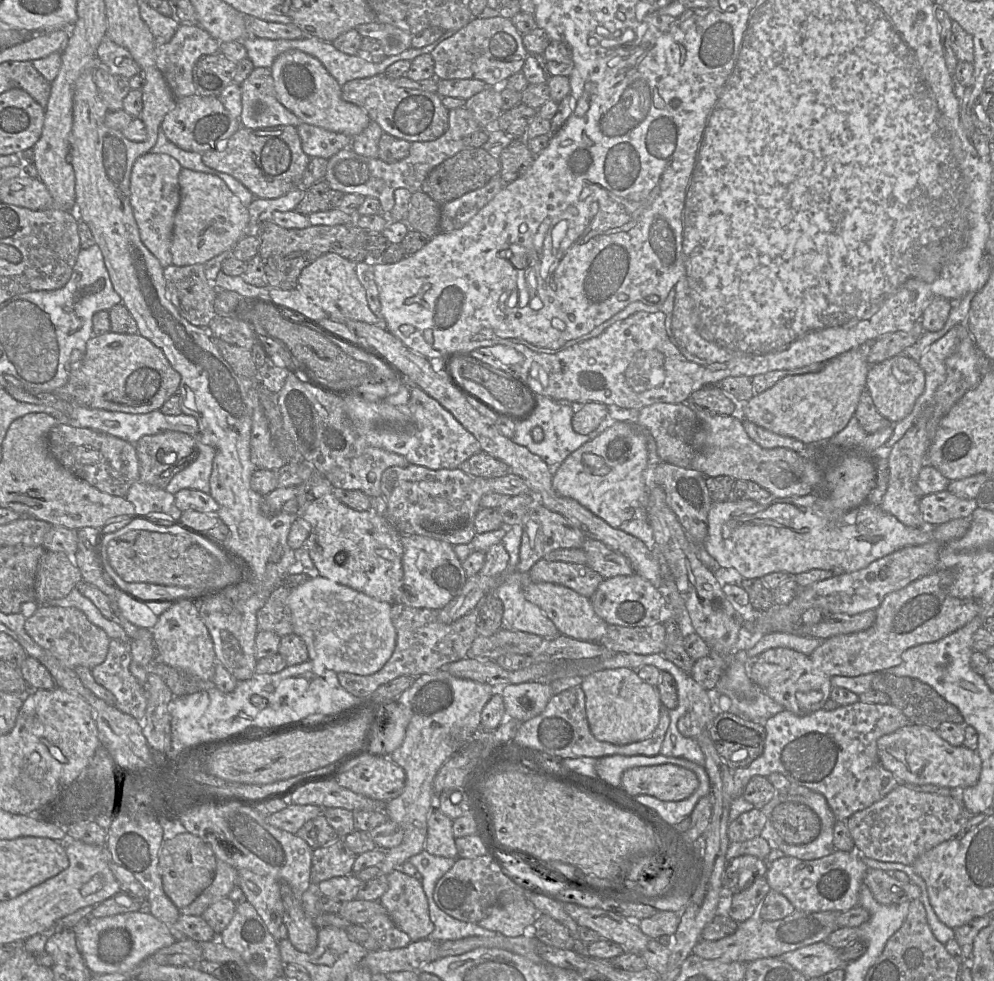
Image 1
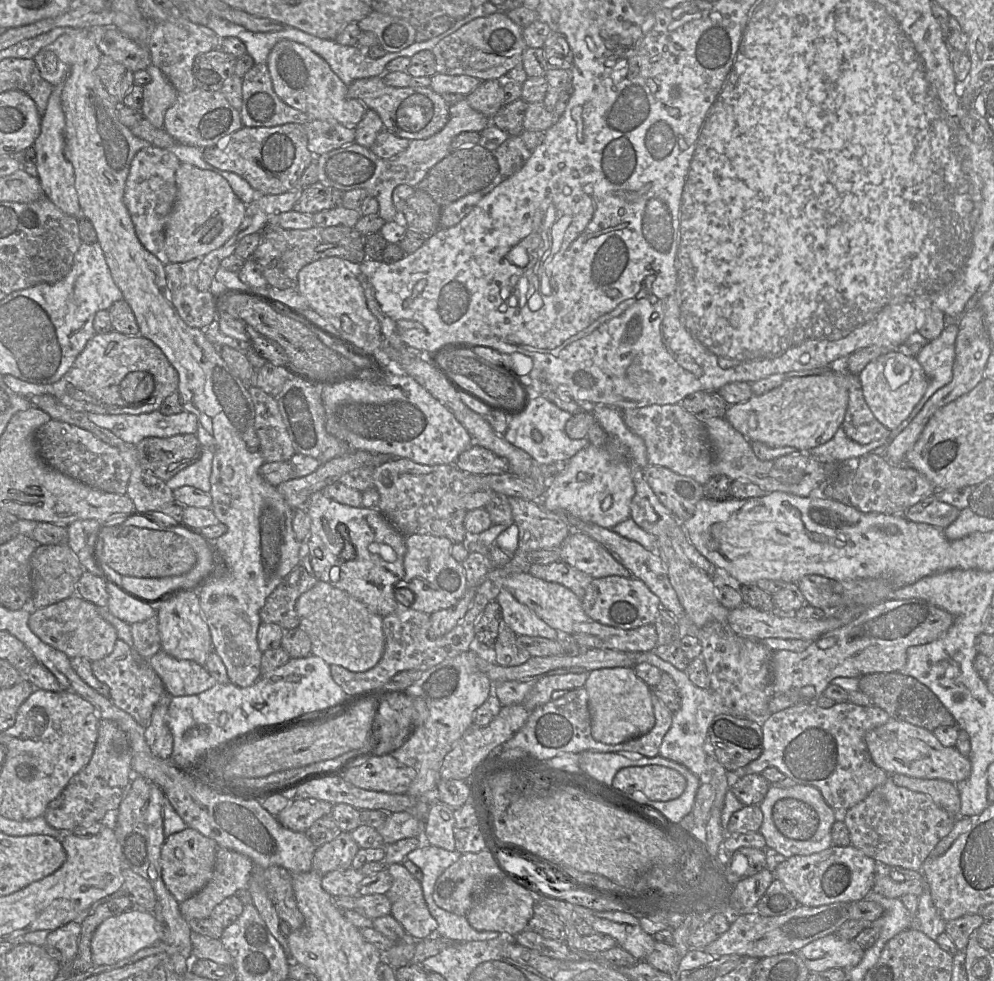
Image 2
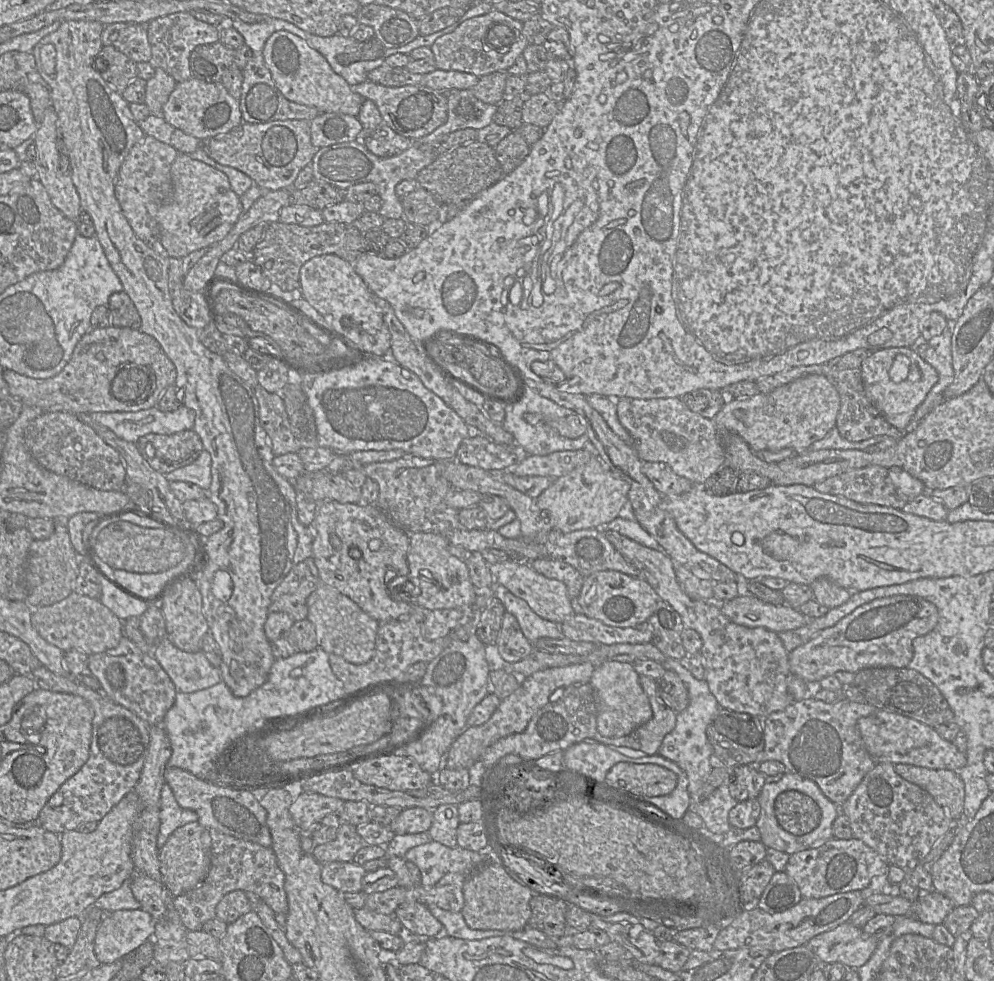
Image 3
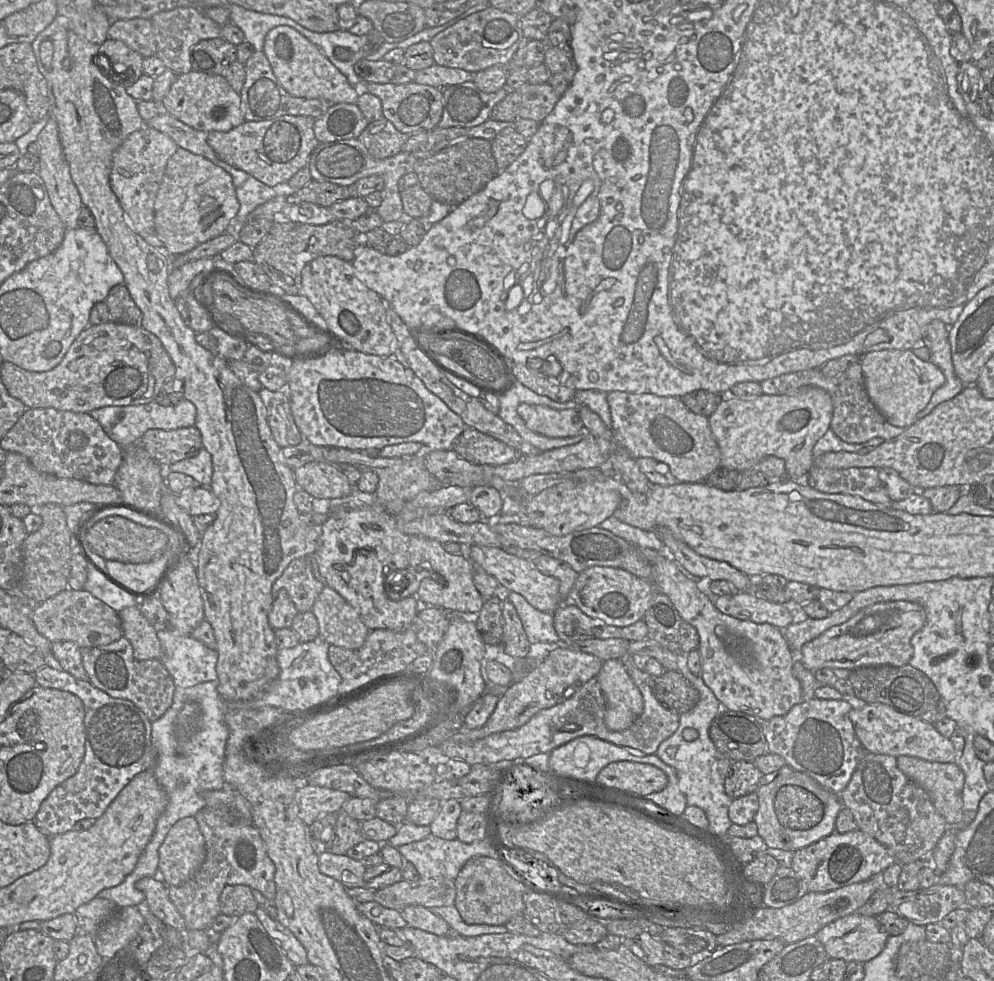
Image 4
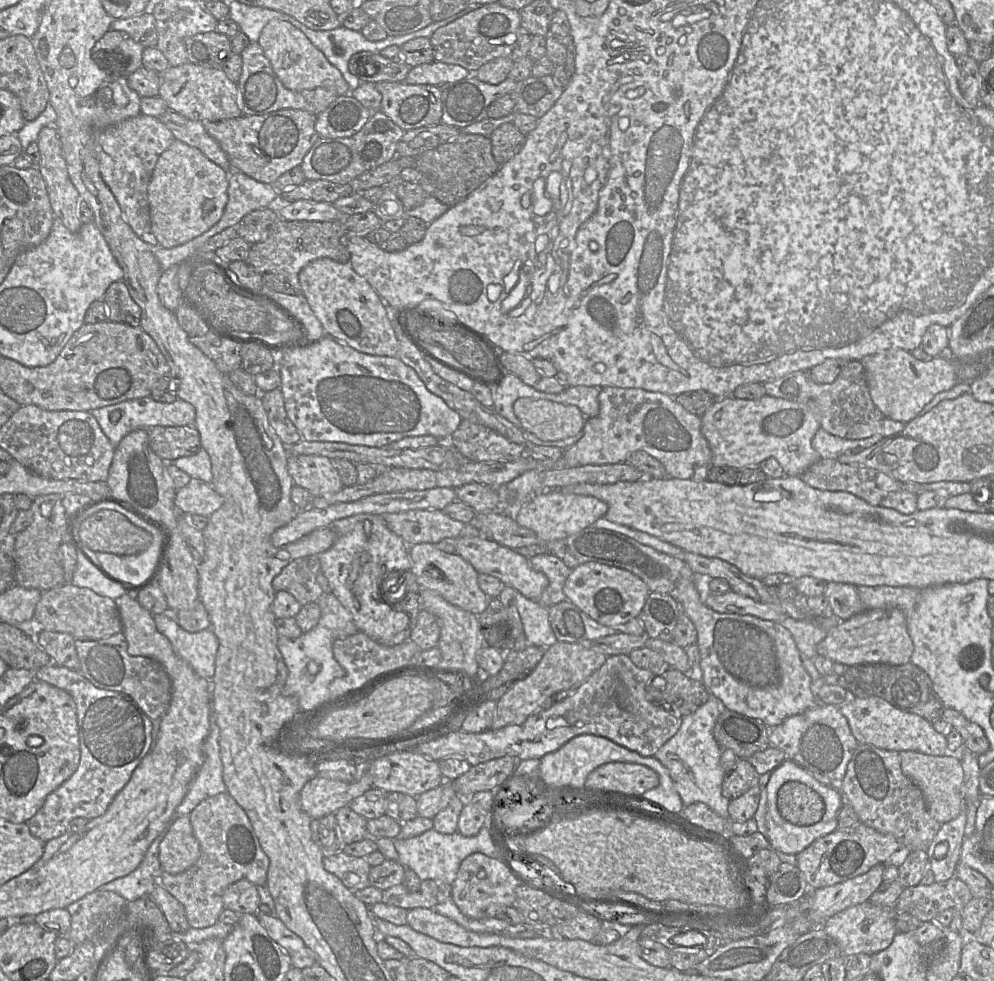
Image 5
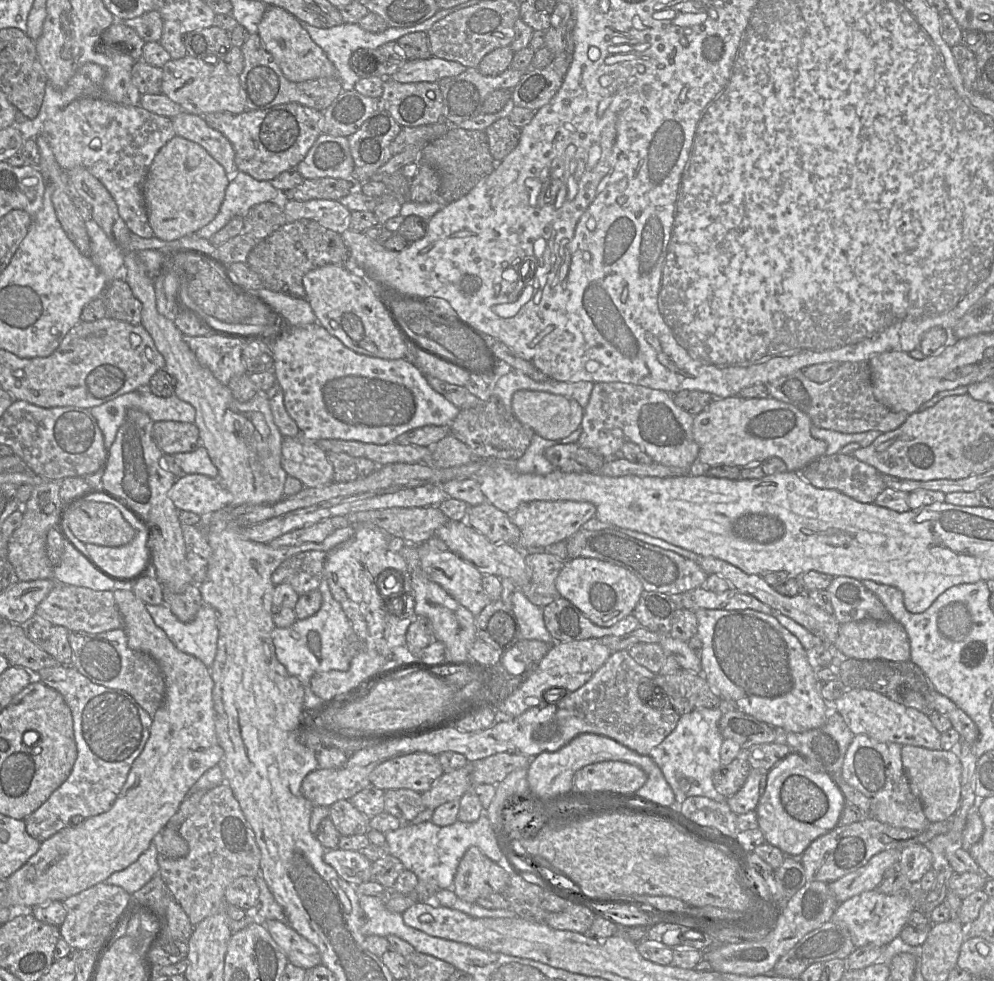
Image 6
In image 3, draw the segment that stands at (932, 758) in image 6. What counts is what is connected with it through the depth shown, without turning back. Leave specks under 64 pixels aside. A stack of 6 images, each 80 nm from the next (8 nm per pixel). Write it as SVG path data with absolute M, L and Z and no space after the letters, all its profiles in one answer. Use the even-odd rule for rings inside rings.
M902 763L894 767L903 779L927 791L954 822L964 820L964 783L956 771Z

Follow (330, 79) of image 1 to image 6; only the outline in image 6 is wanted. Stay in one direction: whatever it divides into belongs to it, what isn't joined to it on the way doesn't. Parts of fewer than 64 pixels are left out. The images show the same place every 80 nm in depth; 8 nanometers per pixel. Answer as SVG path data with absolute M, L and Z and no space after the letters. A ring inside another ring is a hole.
M267 7L258 25L258 35L287 80L298 83L323 77L338 78L338 71L325 52L301 27L297 18L283 8Z

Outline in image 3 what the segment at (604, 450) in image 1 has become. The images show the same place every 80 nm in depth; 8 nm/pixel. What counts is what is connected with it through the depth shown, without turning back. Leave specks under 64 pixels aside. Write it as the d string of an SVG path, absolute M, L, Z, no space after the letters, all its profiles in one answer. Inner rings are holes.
M593 454L585 464L559 477L537 498L537 507L547 512L554 530L569 533L577 530L603 528L619 516L628 499L630 485L611 471Z

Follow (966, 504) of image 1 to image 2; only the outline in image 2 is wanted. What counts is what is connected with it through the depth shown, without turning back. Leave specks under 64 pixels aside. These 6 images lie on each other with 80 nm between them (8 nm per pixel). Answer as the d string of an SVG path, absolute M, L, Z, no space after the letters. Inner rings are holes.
M933 494L908 508L905 517L915 523L946 529L957 519L960 511Z

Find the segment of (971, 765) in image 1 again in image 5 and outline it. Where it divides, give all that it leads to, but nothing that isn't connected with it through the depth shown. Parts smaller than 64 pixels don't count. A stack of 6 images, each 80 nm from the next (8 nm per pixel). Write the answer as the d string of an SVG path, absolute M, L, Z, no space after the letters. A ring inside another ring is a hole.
M847 690L847 699L839 708L847 718L851 732L859 744L897 752L916 751L934 756L945 755L948 751L946 736L937 732L929 720L900 710L880 697L857 698Z

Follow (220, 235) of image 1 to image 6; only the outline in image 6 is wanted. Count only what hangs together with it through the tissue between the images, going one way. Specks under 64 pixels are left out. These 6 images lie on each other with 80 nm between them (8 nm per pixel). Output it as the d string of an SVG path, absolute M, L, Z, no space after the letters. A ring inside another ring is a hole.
M177 135L170 139L154 157L143 185L154 236L164 241L177 240L210 223L221 207L230 176L199 144Z

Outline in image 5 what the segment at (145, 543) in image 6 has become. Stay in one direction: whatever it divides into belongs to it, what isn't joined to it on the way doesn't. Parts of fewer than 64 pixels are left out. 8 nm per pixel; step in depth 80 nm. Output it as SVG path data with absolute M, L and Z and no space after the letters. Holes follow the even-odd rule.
M98 502L94 504L84 515L83 520L100 511L113 510L125 516L132 524L140 527L152 535L150 546L135 555L116 555L106 552L95 552L100 566L108 573L125 582L126 584L140 589L152 584L161 571L166 553L163 553L161 544L160 528L138 518L130 511L112 502Z

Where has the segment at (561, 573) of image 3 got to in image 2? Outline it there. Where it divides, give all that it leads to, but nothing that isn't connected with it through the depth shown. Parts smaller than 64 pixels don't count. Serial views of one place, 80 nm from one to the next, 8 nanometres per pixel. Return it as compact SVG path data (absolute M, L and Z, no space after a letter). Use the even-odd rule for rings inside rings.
M562 561L550 564L532 564L528 572L542 580L565 586L579 599L585 596L586 590L593 580L590 575Z

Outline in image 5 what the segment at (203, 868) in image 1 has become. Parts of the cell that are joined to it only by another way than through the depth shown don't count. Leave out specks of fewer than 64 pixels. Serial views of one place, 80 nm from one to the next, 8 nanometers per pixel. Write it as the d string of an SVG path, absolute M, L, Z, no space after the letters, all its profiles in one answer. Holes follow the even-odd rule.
M189 815L170 823L159 845L159 861L163 871L179 874L193 866L200 857L200 845L194 835Z

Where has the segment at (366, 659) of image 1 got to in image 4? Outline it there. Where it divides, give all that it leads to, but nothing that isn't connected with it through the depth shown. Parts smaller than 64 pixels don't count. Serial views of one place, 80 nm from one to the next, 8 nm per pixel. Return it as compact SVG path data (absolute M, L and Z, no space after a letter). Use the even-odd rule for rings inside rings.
M324 585L311 611L318 621L319 636L329 645L358 649L370 632L357 611L327 585Z

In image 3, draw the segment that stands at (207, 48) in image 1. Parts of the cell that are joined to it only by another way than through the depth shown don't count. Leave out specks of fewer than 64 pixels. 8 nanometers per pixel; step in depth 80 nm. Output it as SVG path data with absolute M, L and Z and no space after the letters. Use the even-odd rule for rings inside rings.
M178 12L156 18L146 24L148 41L152 51L150 63L156 68L162 68L171 75L177 83L192 78L190 70L190 55L195 47L220 41L220 29L197 20L188 12Z

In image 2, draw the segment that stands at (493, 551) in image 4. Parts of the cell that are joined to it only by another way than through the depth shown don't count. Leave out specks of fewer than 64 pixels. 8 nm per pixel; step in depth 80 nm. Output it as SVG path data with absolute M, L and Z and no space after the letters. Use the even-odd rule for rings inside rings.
M522 572L510 575L505 581L505 587L550 627L568 636L571 636L576 624L591 620L583 610L581 599L561 584L542 580L529 572Z

